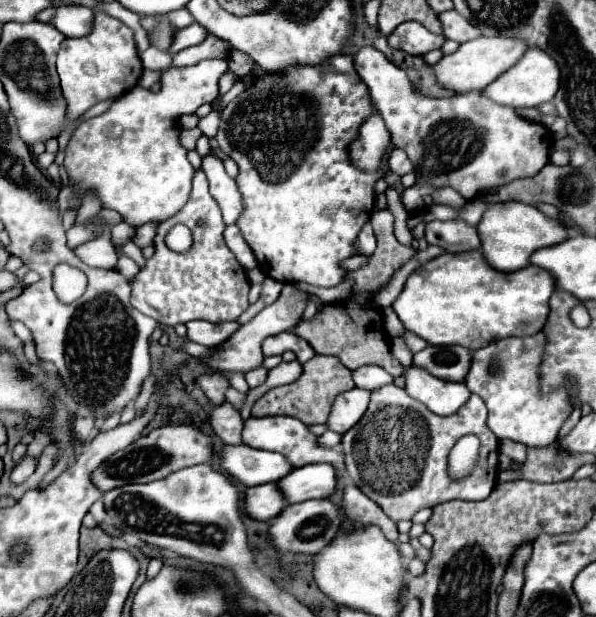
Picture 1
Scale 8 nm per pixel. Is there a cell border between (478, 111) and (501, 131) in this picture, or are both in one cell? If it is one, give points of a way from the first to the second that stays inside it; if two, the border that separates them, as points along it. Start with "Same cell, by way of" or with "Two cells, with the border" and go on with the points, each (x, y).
Same cell, by way of (493, 116)

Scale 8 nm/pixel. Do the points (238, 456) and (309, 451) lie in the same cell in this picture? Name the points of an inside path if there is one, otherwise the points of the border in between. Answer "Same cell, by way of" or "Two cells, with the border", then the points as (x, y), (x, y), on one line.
Two cells, with the border (243, 444), (249, 445), (254, 449), (275, 451), (281, 453), (284, 457), (286, 457), (286, 459), (288, 459), (289, 464), (294, 465), (295, 468)

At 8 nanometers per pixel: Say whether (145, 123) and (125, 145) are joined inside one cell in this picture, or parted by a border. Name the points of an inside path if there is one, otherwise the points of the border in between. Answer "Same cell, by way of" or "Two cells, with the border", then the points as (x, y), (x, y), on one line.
Same cell, by way of (133, 146)

